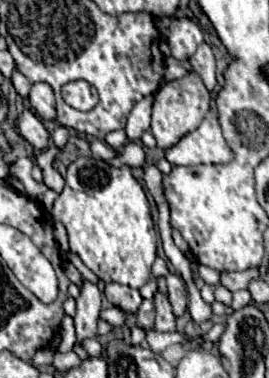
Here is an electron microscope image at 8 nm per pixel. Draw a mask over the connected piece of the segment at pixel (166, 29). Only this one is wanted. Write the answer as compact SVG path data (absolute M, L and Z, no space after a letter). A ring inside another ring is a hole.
M158 17L156 25L162 35L168 37L168 47L172 57L178 61L186 61L194 55L198 45L202 43L202 31L190 19L172 19L172 17Z

